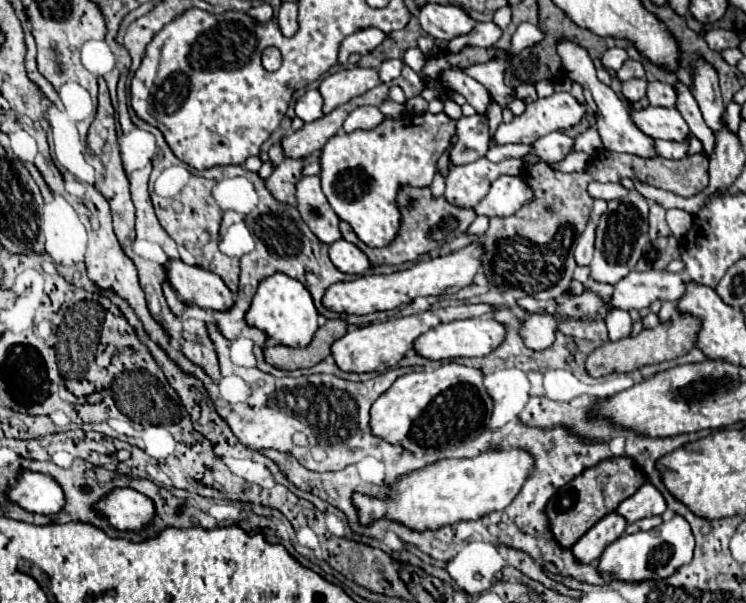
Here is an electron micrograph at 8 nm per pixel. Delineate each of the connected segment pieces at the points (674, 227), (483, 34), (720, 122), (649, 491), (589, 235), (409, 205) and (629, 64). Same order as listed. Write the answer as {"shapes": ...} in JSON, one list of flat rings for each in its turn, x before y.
{"shapes":[[[676,208,666,212,666,222,668,222,668,226,676,238,682,238,690,230,692,218,694,218,692,214,688,214,684,210,676,210]],[[478,22,472,32,460,36,460,38,452,38,448,44,448,50,452,50,456,54,456,50,462,50,464,46,480,46,480,48,490,48,492,44,498,42,498,38,502,36,502,30,494,24,494,22]],[[704,60,694,62,694,68,696,68,694,98,702,110,706,124,716,132,720,130,720,126,724,126,724,112,726,112,720,96,720,88,718,88,716,70]],[[648,482,640,486,640,490,636,490,636,494,632,494,630,498,626,498,616,512,628,522,636,522,640,518,648,518,648,516,656,516,656,514,664,514,666,510,666,502,662,498,662,494,650,486]],[[590,220,586,230,582,232,576,248,574,248,574,258,576,258,576,264,578,266,588,266,590,260,592,260,592,252,594,252,594,230,596,230,596,224]],[[402,188,400,190,400,210,402,210,402,230,400,234,396,236,396,240,392,244,388,244,386,248,368,248,364,246,354,230,348,226,348,222,340,222,340,232,342,232,342,238,346,242,352,242,354,246,358,246,370,260,370,264,374,266,382,266,382,264,390,264,390,266,396,266,396,264,404,264,404,262,412,262,416,260,418,256,426,254,426,252,432,252,436,250,440,244,444,242,450,242,454,240,456,236,464,234,466,228,472,224,472,220,476,218,474,210,472,208,458,208,458,206,452,206,448,204,444,198,434,198,430,194,430,188]],[[628,58,628,60,624,62,624,66,616,72,616,78,618,78,620,82,630,80,630,78,644,78,644,68,642,68,640,62,634,62,634,60]]]}

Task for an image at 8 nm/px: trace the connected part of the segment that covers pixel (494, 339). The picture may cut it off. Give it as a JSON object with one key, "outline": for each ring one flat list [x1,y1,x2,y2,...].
{"outline":[[468,318,468,320,456,320,456,322,448,322,448,324,440,324,428,332,424,332,420,338,416,338,414,342,414,350,428,358,428,360,450,360,450,358,458,358,458,356,488,356,502,340,504,340,506,328,488,318]]}

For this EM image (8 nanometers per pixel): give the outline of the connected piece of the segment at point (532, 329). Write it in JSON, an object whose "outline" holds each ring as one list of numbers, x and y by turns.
{"outline":[[524,312,524,320,520,326,520,336,524,344,536,352,552,346,556,338,556,314,540,314,540,312]]}

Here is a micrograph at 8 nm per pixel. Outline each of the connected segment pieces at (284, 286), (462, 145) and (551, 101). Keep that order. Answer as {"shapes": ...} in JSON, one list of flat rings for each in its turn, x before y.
{"shapes":[[[274,274,260,282,244,320,248,326,262,330,268,340,274,340,290,348,308,346,314,332,318,330,318,310,312,302,312,296,298,280,286,274]],[[474,114,468,118,458,120,458,134,456,144,450,150,450,162,454,166,470,164,482,158,490,146,490,132,488,132,488,118,482,114]],[[554,92,548,98,540,98,532,104,528,104,526,112,522,116,514,116,512,122,508,122,508,124,502,122,498,126,498,130,494,132,494,144,498,144,498,146,510,144,510,142,512,144,520,144,520,142,530,144,530,142,534,142,536,138,540,138,544,134,550,134,554,130,566,130,566,128,578,124,584,114,586,114,586,106,578,104,576,98,570,92]]]}

